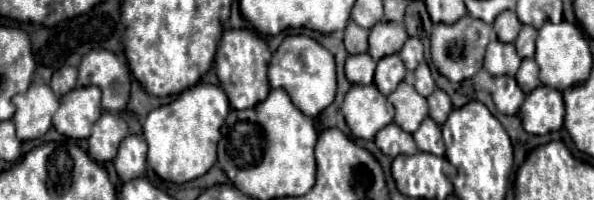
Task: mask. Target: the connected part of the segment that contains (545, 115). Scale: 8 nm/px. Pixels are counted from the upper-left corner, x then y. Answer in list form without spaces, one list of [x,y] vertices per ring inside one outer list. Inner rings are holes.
[[[540,85],[526,95],[524,105],[520,107],[522,125],[528,133],[546,135],[558,131],[564,121],[564,101],[558,89]]]

